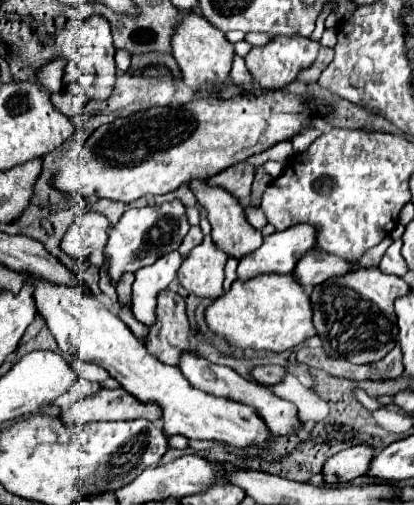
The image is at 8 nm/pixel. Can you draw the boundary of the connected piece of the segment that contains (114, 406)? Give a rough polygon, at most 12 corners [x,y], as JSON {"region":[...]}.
{"region":[[122,387],[80,399],[66,425],[88,421],[158,421],[156,403],[140,403]]}

